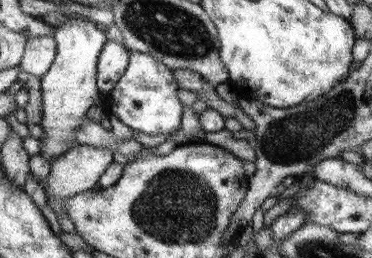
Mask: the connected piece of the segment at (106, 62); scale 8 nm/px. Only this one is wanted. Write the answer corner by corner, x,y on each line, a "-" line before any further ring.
109,41
100,53
98,86
100,93
108,93
126,72
130,51
116,41

